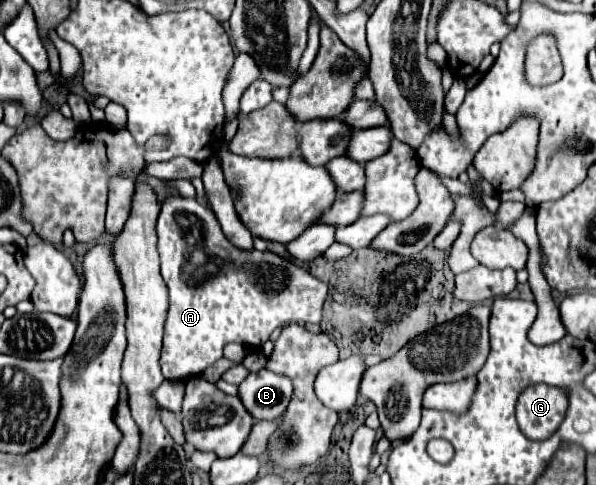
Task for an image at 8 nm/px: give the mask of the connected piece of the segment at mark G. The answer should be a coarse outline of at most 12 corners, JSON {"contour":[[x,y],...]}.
{"contour":[[529,385],[517,401],[527,439],[545,441],[567,411],[567,389]]}

